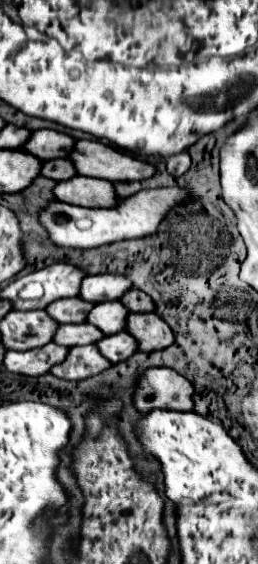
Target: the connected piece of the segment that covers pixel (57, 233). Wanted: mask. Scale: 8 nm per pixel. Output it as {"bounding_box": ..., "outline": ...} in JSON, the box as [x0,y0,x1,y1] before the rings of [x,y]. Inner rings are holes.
{"bounding_box":[38,187,186,249],"outline":[[[176,187],[176,189],[146,189],[132,197],[122,199],[120,205],[110,209],[88,209],[62,201],[52,201],[40,211],[38,221],[48,233],[50,243],[54,243],[56,247],[94,249],[114,241],[138,239],[154,233],[158,229],[158,223],[162,221],[162,215],[166,215],[166,211],[174,203],[182,203],[182,199],[186,199],[186,191],[178,191]]]}

